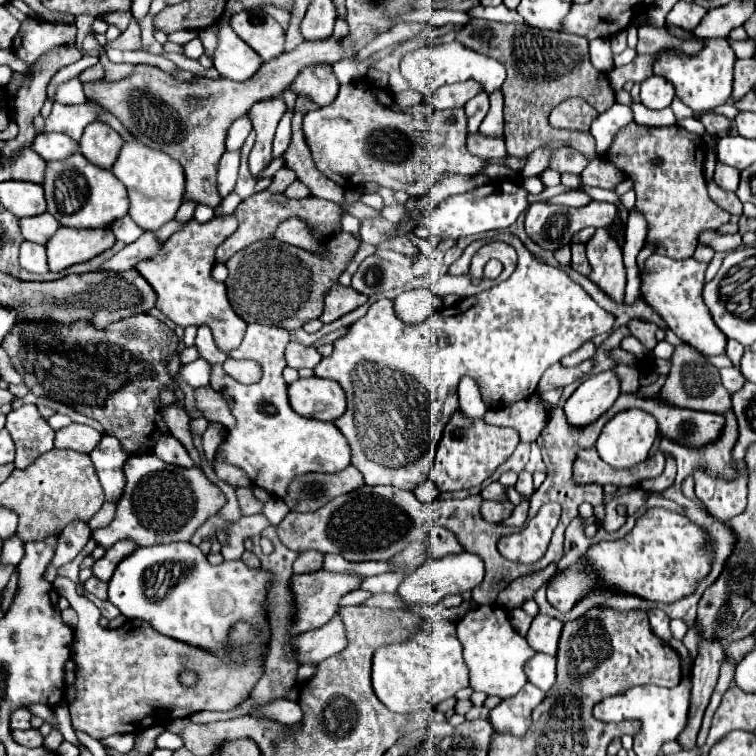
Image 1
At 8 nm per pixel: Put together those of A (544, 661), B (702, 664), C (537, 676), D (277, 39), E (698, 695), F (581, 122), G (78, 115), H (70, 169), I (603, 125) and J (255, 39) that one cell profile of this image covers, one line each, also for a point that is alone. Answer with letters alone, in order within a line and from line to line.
A C
B E
D J
F
G
H
I

